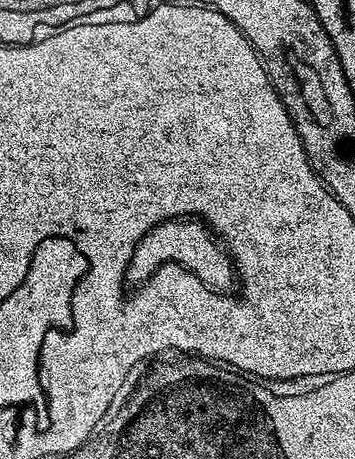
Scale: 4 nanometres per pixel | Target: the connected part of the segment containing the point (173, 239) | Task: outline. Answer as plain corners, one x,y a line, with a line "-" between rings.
194,217
167,219
164,223
158,223
149,233
145,233
145,237
135,247
133,257
127,262
126,282
128,284
135,283
134,285
142,285
159,267
167,263
176,263
179,266
183,266
185,270
191,271
206,287
213,291
227,293
232,290
231,286
233,286
234,283
236,286
237,283
237,272
231,257
231,252
216,238
206,223

